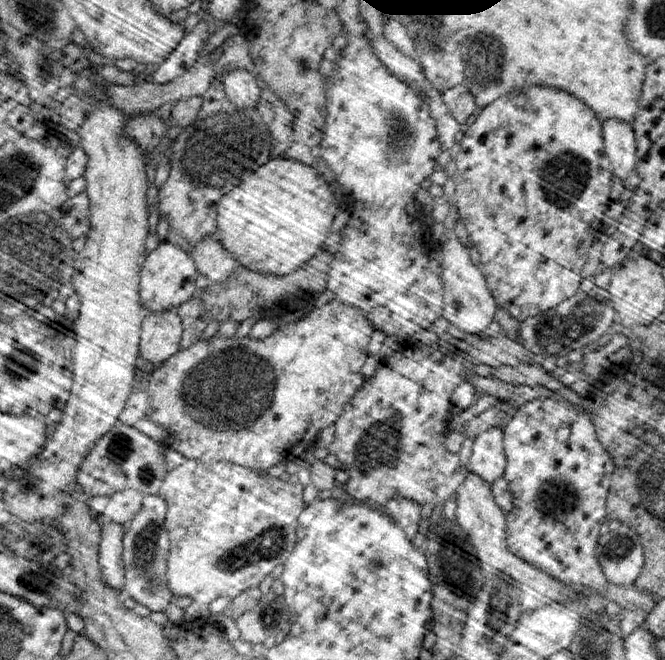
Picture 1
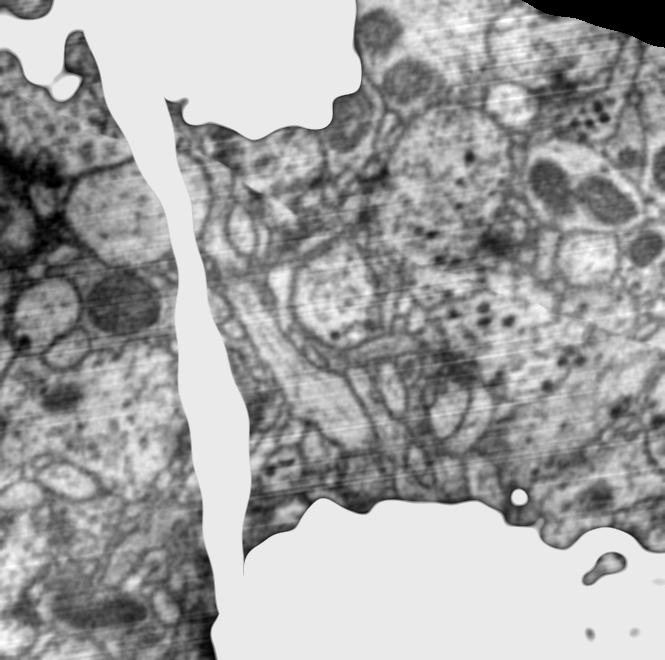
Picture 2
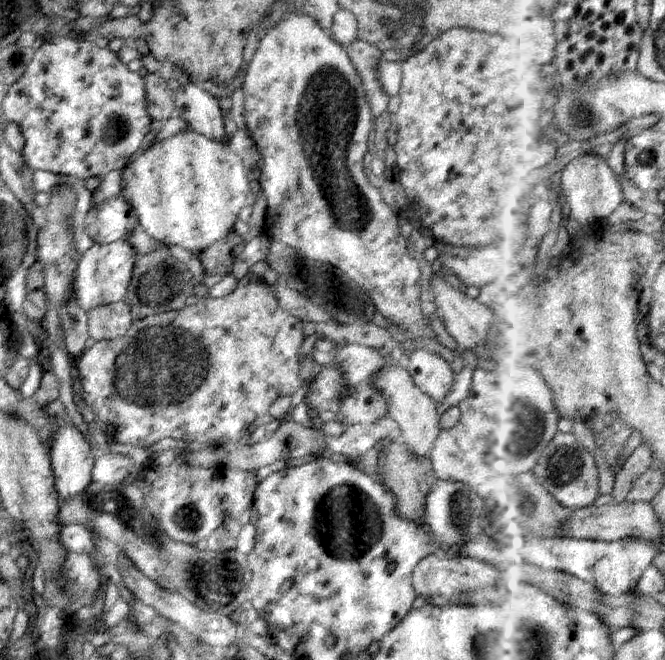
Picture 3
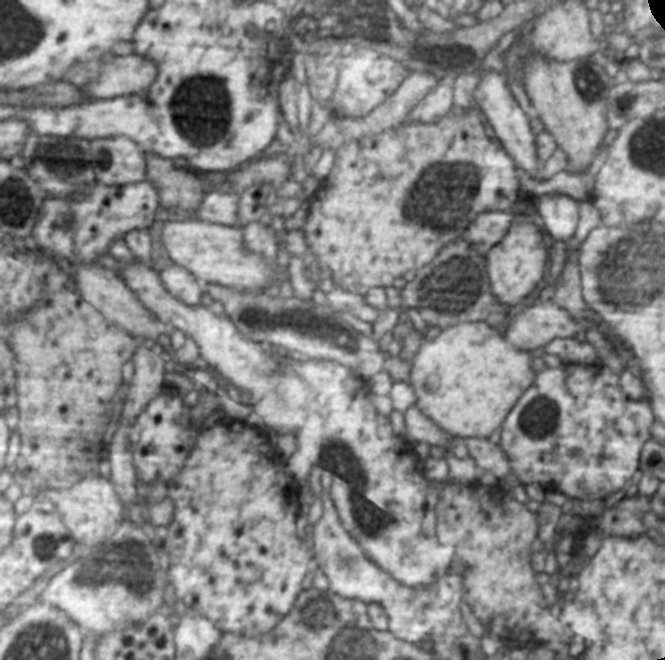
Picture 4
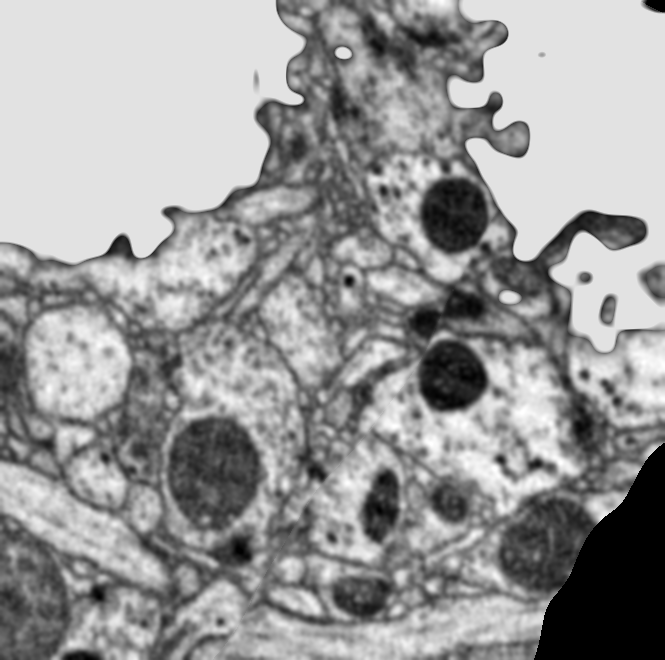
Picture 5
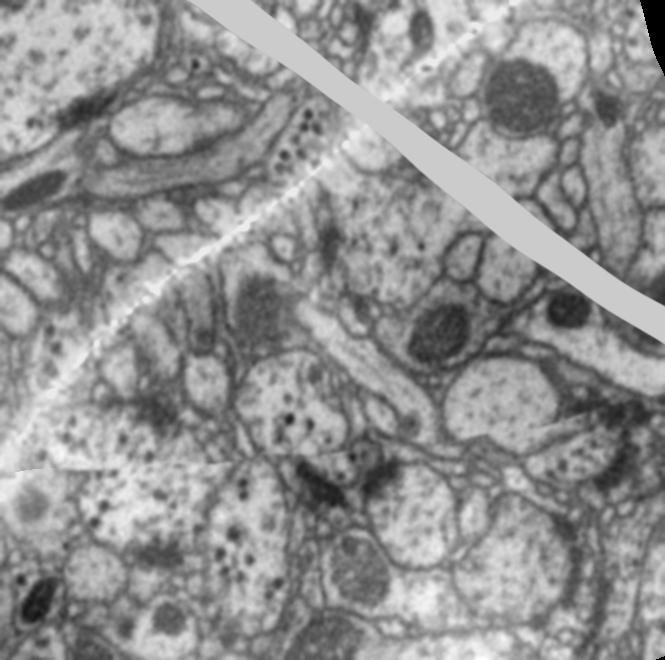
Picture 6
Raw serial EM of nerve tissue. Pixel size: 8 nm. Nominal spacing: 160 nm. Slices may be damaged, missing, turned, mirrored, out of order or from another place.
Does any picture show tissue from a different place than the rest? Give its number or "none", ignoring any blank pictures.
none

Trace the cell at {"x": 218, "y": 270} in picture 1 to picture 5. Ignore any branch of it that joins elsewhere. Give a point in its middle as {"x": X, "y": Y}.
{"x": 70, "y": 437}

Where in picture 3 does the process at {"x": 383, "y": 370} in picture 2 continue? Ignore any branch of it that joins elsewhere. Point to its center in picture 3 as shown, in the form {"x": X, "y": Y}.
{"x": 433, "y": 374}

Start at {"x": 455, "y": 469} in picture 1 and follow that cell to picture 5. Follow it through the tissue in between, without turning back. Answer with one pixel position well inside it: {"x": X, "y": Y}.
{"x": 292, "y": 310}

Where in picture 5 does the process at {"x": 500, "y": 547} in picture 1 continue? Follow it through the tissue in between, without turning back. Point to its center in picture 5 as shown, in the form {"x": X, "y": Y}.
{"x": 401, "y": 285}

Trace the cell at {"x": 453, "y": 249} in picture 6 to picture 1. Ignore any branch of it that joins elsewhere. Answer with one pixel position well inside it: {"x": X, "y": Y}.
{"x": 161, "y": 333}

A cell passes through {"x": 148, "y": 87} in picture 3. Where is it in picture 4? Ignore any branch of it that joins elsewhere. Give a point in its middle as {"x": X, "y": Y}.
{"x": 488, "y": 456}

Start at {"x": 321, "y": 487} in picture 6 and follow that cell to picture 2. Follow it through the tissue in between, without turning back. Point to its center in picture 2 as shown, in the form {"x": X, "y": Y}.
{"x": 335, "y": 303}

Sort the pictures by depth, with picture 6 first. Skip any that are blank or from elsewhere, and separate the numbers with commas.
6, 2, 4, 3, 5, 1

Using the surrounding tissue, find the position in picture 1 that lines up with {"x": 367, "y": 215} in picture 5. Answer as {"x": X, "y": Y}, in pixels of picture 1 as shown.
{"x": 515, "y": 421}

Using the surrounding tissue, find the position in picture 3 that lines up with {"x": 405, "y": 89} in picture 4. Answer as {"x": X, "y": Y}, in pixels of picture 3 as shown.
{"x": 149, "y": 484}

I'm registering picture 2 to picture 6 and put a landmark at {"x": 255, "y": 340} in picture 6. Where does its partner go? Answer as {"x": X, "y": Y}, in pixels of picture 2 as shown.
{"x": 339, "y": 369}

